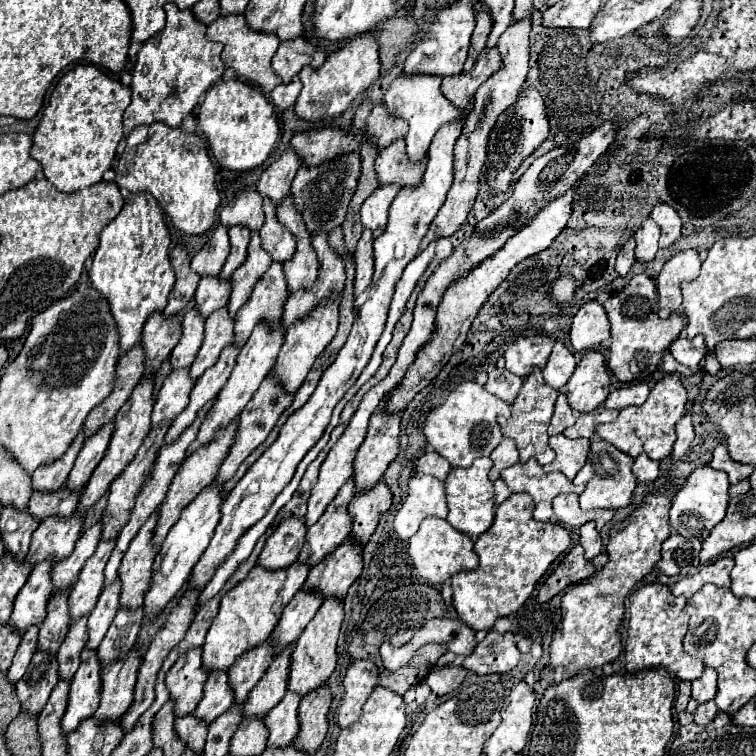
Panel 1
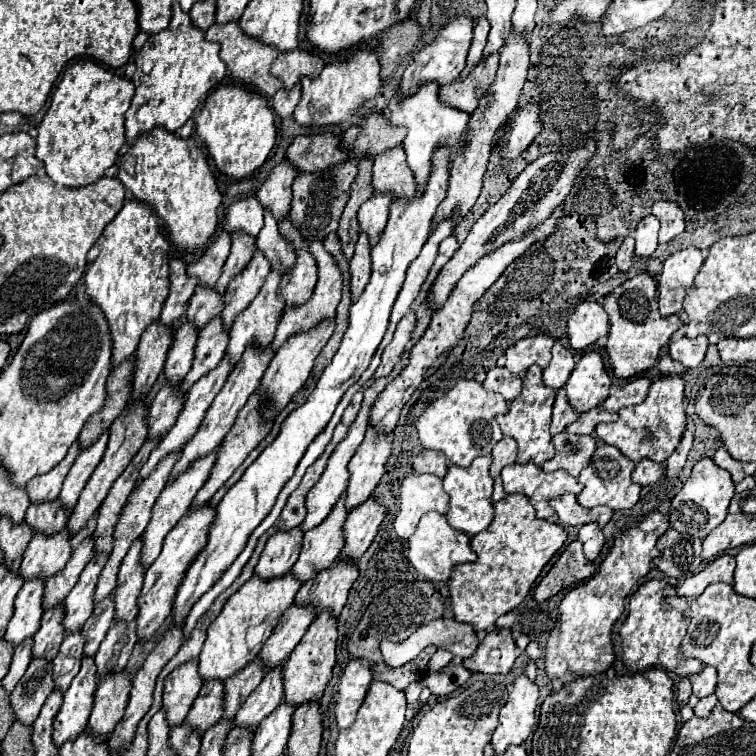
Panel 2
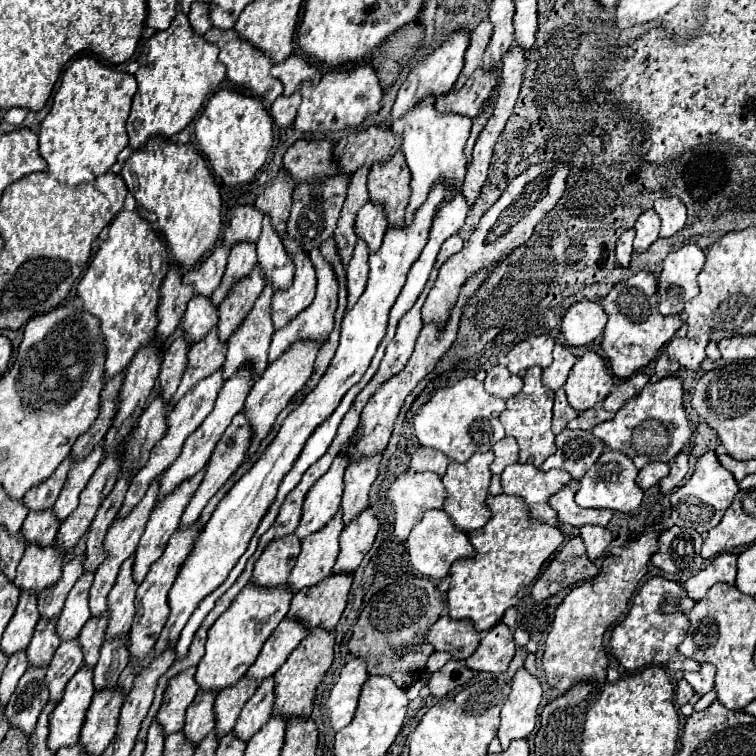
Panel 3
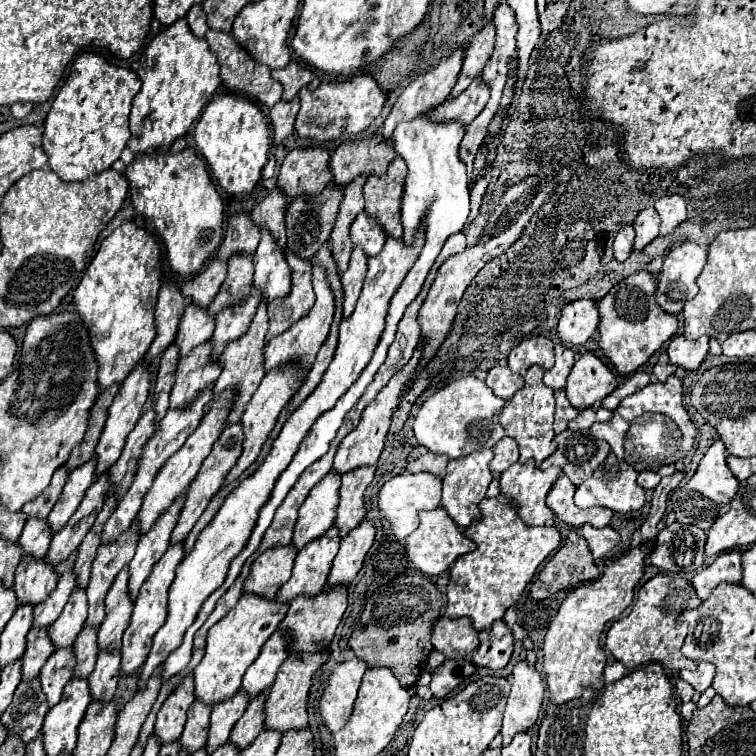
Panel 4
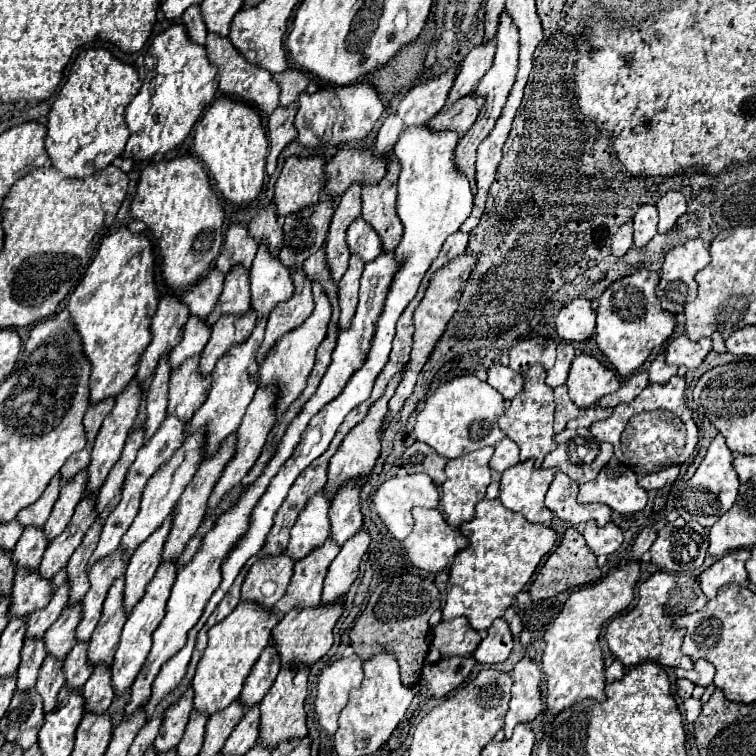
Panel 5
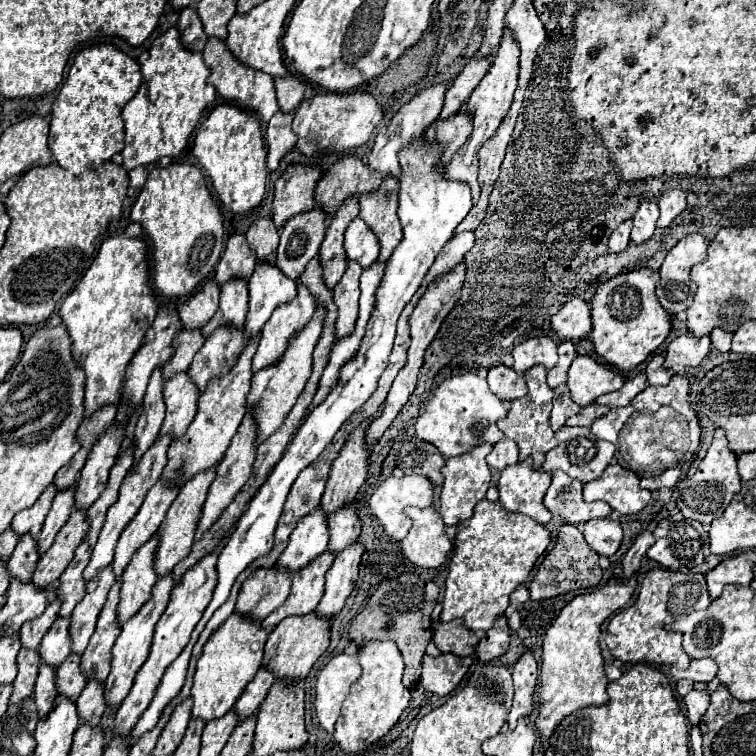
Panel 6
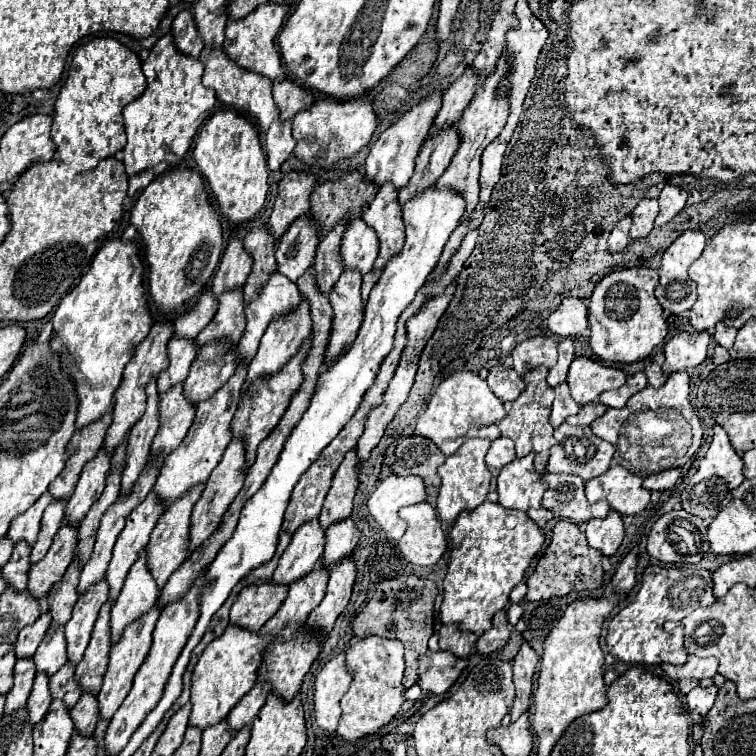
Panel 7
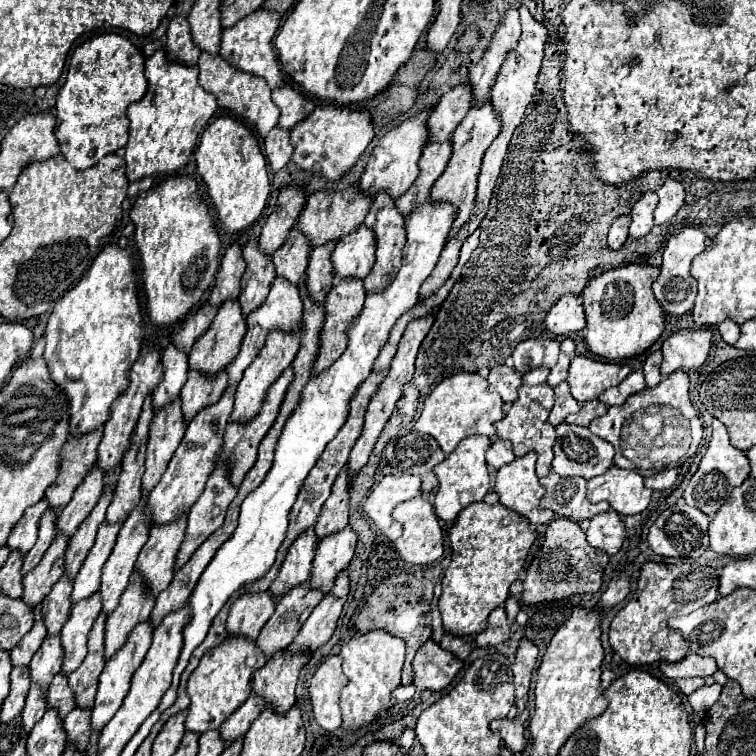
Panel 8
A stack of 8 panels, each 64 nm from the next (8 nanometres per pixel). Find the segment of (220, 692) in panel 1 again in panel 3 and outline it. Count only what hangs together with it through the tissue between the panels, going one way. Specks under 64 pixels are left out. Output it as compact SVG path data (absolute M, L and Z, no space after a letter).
M198 692L194 702L188 706L184 734L190 742L200 744L200 740L214 728L216 724L214 700L216 696L212 696L212 692Z

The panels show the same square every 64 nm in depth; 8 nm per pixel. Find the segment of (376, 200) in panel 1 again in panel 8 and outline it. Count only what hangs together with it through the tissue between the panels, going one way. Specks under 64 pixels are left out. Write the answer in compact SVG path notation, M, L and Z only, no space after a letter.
M360 226L356 232L350 232L340 240L332 254L334 272L338 278L356 276L366 278L374 266L376 258L376 238L368 226Z

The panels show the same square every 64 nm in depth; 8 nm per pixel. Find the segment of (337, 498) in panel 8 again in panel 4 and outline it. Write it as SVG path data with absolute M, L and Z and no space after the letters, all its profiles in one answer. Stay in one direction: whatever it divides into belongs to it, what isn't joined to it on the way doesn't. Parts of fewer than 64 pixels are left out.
M424 340L416 346L416 352L414 352L412 360L400 372L396 372L388 380L388 384L378 392L378 396L364 408L360 424L342 440L342 444L336 452L336 458L334 458L334 470L338 474L344 474L344 472L348 472L352 468L358 468L358 466L370 466L370 464L378 462L378 456L384 448L384 440L386 440L386 434L388 434L388 428L390 428L390 420L392 420L392 416L398 408L398 402L400 402L402 394L406 392L406 388L416 380L416 370L418 370L418 362L422 358L422 348L424 348Z

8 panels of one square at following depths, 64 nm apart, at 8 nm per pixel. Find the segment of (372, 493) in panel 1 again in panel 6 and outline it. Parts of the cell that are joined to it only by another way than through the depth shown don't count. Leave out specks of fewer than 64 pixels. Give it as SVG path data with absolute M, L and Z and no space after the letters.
M360 542L350 544L350 548L344 548L344 552L336 554L326 576L324 596L316 608L318 616L336 616L342 610L346 598L354 590L354 582L358 580L358 566L362 554L364 546Z

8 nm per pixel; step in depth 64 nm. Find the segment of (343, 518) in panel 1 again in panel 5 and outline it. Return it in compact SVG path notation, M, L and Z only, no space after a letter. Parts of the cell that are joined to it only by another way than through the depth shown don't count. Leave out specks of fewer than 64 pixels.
M328 538L320 548L316 548L316 552L310 552L308 556L304 556L304 560L298 560L294 564L294 576L288 584L288 592L274 604L274 610L286 614L296 606L318 606L326 570L338 552L340 546L332 538Z

